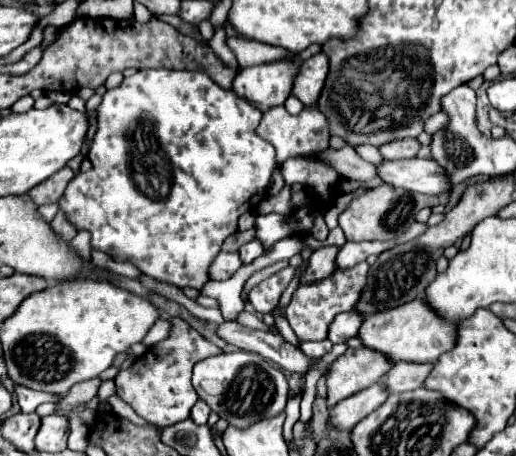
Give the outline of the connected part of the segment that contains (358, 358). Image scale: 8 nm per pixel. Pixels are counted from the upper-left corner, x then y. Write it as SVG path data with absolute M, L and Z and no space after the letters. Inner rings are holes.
M364 345L358 349L348 349L330 365L330 371L326 373L328 405L334 407L338 399L346 399L346 395L354 395L354 391L362 391L382 381L392 367L392 359L380 351Z

